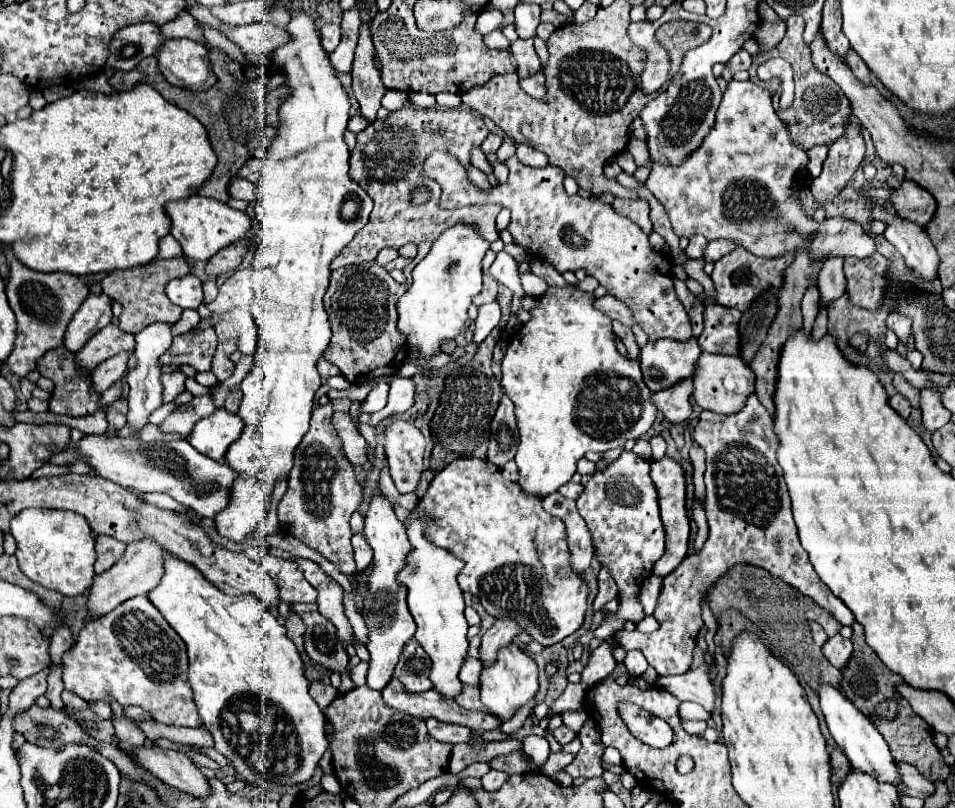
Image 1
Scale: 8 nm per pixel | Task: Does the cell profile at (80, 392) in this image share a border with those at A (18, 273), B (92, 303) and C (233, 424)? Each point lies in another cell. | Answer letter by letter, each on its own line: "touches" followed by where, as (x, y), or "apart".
A: touches (45, 354)
B: touches (68, 350)
C: apart

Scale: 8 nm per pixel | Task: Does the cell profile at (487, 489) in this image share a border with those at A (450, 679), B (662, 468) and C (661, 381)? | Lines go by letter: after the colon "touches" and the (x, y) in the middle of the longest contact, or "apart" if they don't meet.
A: touches (443, 547)
B: apart
C: apart

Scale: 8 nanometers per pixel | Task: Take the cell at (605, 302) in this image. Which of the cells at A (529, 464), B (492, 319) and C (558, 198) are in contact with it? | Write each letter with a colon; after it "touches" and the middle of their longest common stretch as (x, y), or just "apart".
A: touches (602, 310)
B: apart
C: touches (632, 313)

